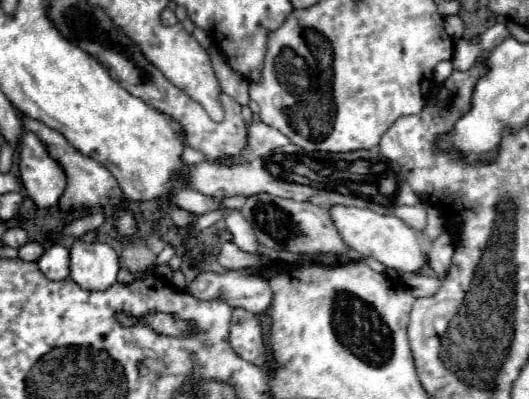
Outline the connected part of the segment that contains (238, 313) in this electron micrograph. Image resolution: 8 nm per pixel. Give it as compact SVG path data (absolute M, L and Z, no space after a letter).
M234 309L230 321L230 347L248 363L264 365L268 349L262 337L262 325L254 313L246 309Z

